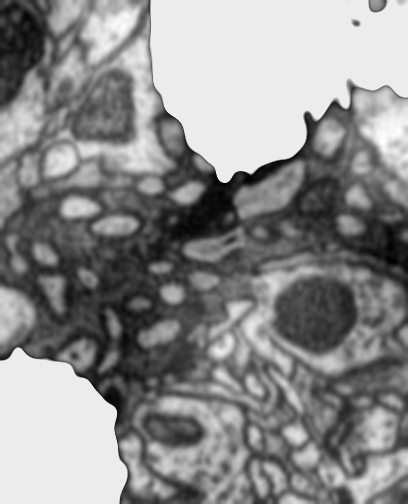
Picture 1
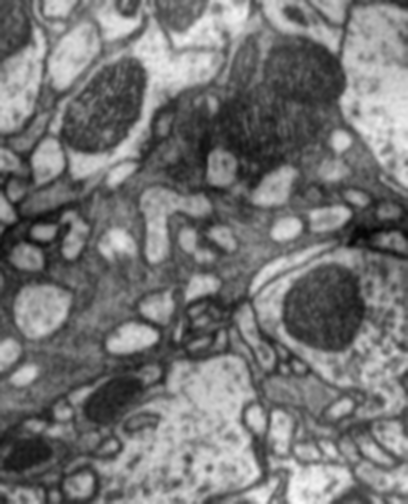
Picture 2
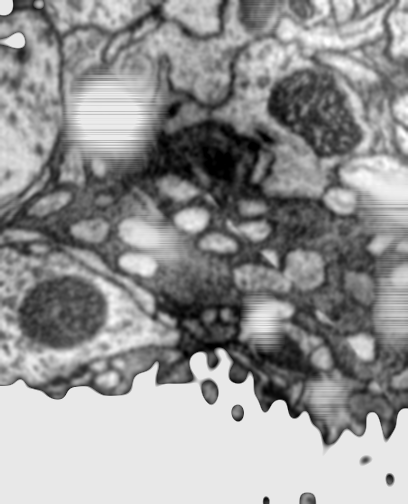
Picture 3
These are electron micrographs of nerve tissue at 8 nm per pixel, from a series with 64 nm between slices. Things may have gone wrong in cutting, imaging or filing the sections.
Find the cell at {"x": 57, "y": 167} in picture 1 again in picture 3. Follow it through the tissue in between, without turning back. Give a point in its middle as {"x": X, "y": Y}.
{"x": 404, "y": 144}

